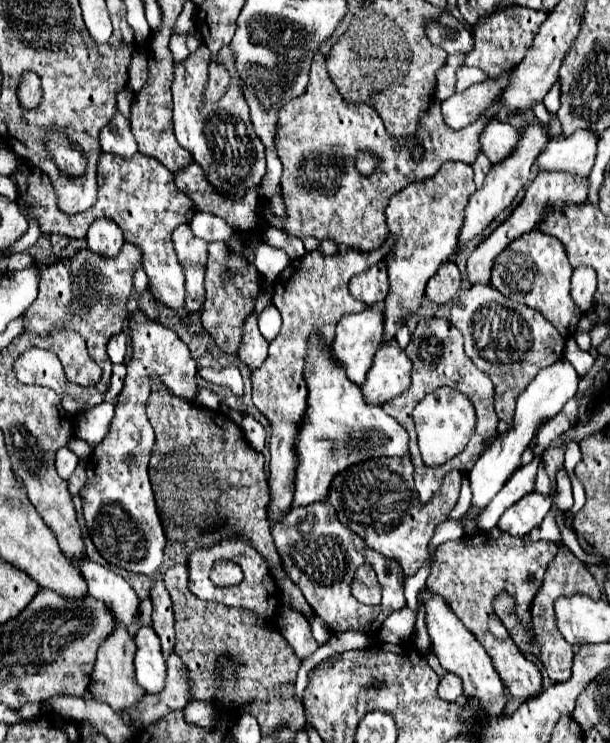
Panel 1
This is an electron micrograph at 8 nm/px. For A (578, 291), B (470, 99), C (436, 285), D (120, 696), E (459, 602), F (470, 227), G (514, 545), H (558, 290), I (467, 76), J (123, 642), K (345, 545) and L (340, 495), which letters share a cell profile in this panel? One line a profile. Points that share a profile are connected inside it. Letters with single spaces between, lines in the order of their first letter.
A
B
C
D J
E G
F
H
I
K
L

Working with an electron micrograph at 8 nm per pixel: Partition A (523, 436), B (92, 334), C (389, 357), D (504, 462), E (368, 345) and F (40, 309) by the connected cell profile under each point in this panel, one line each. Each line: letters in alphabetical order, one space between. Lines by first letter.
A D
B F
C
E

